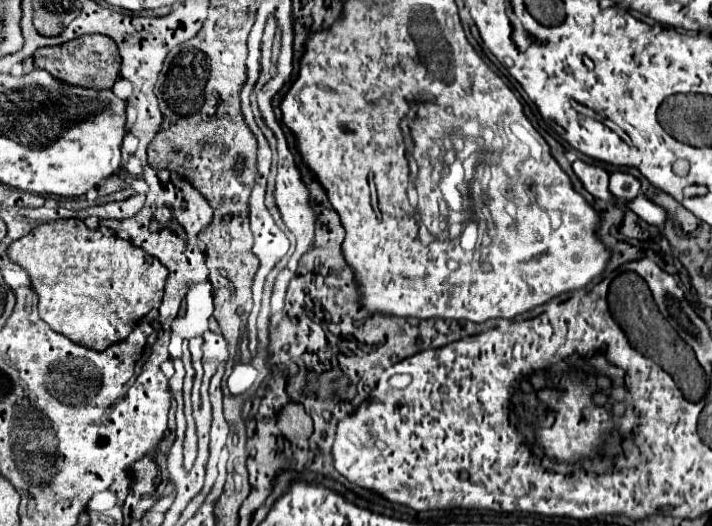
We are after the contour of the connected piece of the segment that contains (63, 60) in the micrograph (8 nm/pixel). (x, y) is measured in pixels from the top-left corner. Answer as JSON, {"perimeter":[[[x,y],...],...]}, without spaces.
{"perimeter":[[[94,34],[94,36],[74,38],[66,44],[60,44],[60,46],[38,50],[34,54],[34,66],[50,72],[56,80],[72,84],[72,86],[80,86],[86,74],[94,74],[96,76],[96,80],[94,80],[96,90],[106,90],[106,88],[112,88],[120,76],[120,54],[118,54],[116,44],[110,38]]]}

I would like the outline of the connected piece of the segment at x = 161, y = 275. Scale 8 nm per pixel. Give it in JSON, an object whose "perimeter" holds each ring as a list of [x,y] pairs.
{"perimeter":[[[58,218],[36,226],[8,248],[8,256],[28,272],[40,300],[40,318],[72,342],[94,350],[124,340],[146,312],[158,308],[168,276],[168,268],[142,248],[90,230],[74,218]]]}

